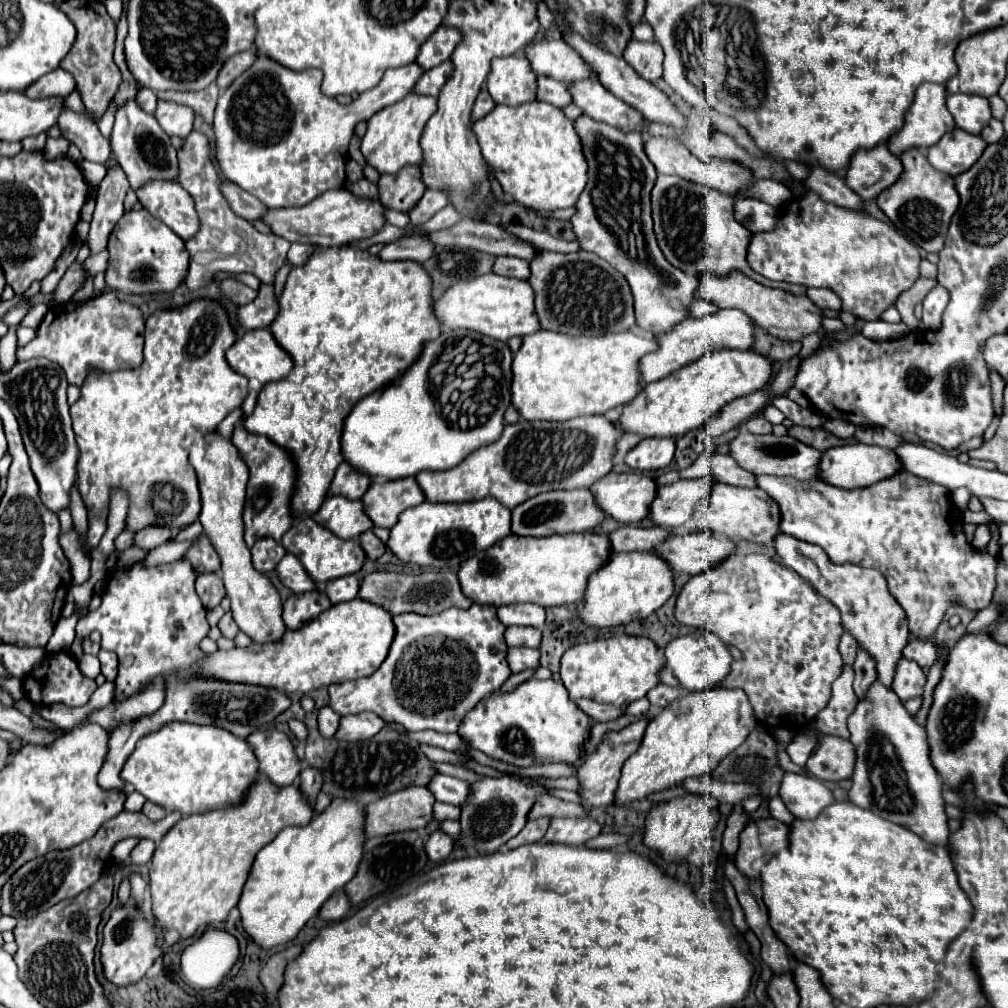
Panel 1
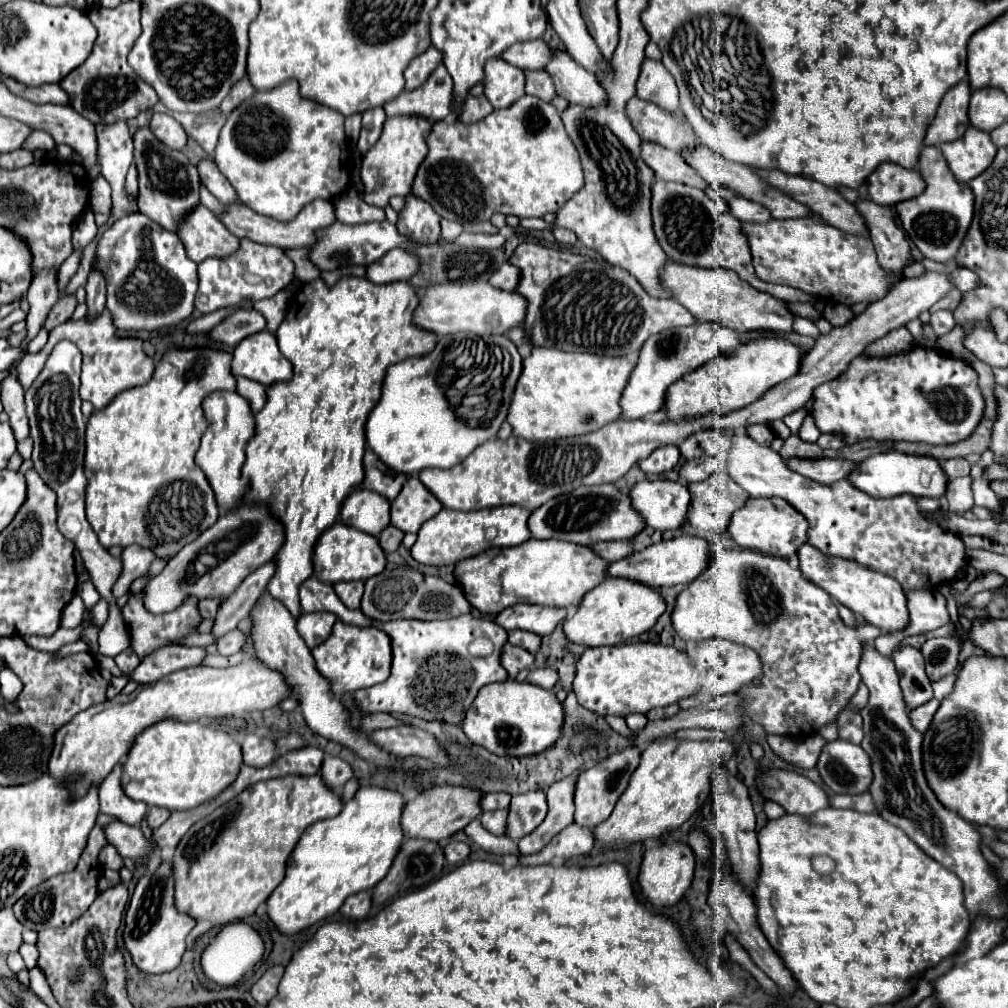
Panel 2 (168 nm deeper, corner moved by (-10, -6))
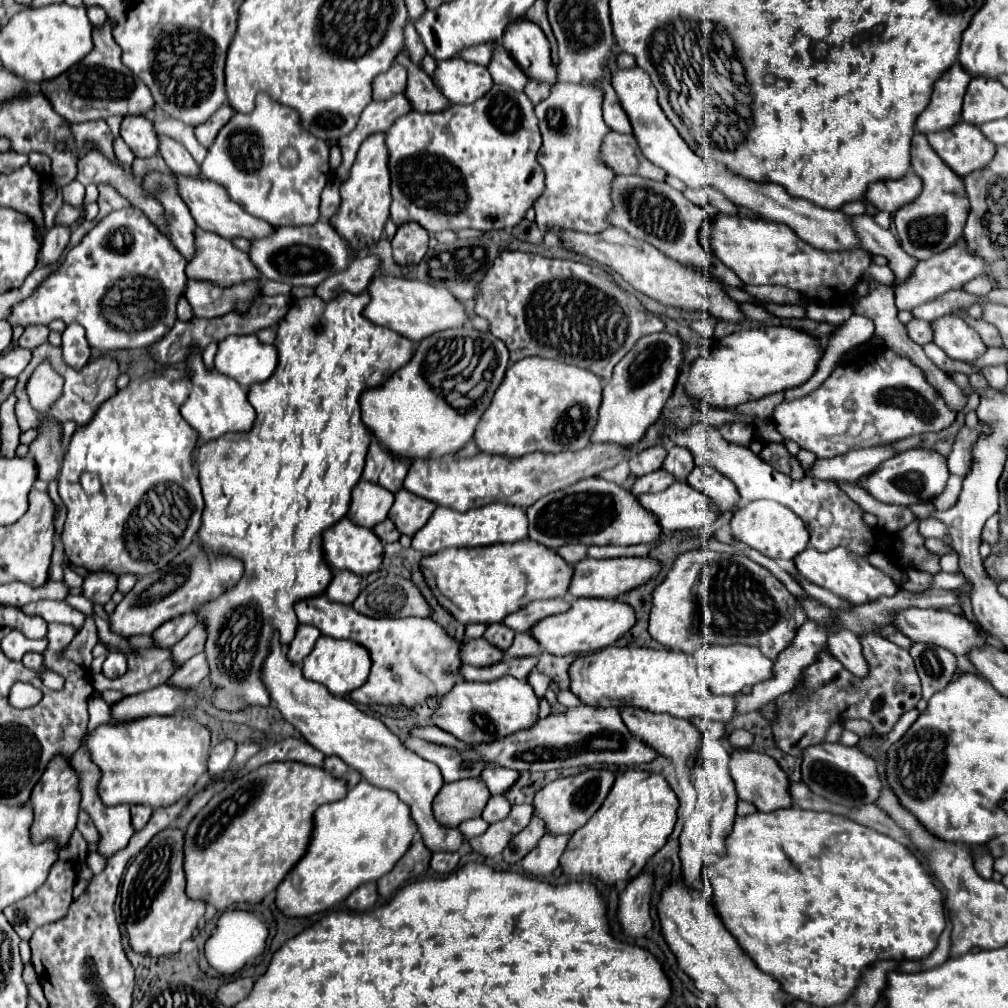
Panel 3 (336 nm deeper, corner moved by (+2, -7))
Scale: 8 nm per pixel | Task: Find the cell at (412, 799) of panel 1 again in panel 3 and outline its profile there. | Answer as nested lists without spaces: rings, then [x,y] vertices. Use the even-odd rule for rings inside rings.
[[[478,778],[444,784],[432,802],[434,818],[446,828],[456,828],[460,822],[480,816],[488,796],[486,784]]]

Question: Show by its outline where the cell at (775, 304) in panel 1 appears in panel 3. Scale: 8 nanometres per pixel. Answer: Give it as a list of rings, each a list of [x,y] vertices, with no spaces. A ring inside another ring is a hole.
[[[610,228],[610,230],[598,232],[598,234],[558,232],[558,236],[562,238],[562,246],[566,246],[578,254],[586,254],[588,258],[610,266],[612,270],[622,274],[622,278],[626,282],[630,282],[638,292],[658,300],[664,306],[680,308],[686,312],[708,312],[710,314],[708,320],[716,318],[716,320],[732,322],[732,324],[740,324],[744,320],[744,312],[742,312],[740,304],[736,300],[732,300],[720,284],[712,282],[702,272],[696,272],[696,270],[668,258],[666,254],[656,250],[652,244],[628,236],[628,232],[624,232],[620,228]]]

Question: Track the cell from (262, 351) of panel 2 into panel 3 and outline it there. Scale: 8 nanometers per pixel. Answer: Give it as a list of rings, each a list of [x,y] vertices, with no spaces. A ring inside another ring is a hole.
[[[254,334],[228,336],[218,344],[214,364],[220,374],[248,388],[256,382],[266,382],[274,374],[278,352],[272,344],[262,344]]]

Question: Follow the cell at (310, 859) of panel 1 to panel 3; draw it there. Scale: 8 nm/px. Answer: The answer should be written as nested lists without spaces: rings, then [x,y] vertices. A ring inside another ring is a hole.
[[[360,780],[352,790],[348,790],[348,794],[342,800],[324,804],[314,812],[314,826],[308,850],[302,856],[302,860],[298,860],[296,866],[280,882],[274,900],[276,908],[290,918],[308,918],[312,914],[320,914],[334,908],[336,904],[344,902],[348,894],[358,886],[366,882],[376,882],[380,876],[390,872],[408,850],[414,832],[416,824],[410,818],[408,806],[392,790],[380,790],[368,784],[366,780]]]

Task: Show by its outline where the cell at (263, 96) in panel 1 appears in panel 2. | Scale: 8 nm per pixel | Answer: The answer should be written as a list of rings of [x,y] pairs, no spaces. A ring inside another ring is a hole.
[[[296,81],[282,83],[270,91],[254,93],[236,111],[232,111],[222,127],[214,161],[244,205],[278,221],[294,219],[302,207],[314,199],[334,199],[348,187],[352,169],[352,155],[344,135],[344,117],[336,111],[324,111],[318,103],[304,99]]]

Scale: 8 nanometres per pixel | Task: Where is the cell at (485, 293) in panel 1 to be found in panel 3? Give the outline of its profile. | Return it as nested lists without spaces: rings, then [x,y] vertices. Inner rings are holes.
[[[378,274],[370,282],[368,292],[370,292],[372,300],[370,300],[368,308],[364,308],[364,316],[368,316],[368,320],[372,320],[374,324],[392,328],[400,336],[410,338],[414,342],[420,342],[420,340],[428,338],[430,334],[440,332],[444,328],[466,326],[472,320],[472,316],[466,312],[464,304],[448,288],[424,284],[420,280]]]

